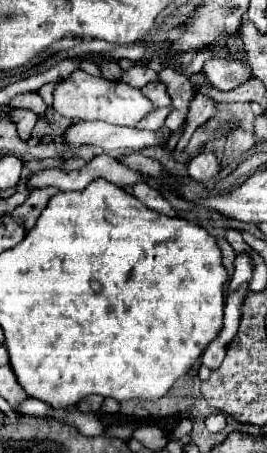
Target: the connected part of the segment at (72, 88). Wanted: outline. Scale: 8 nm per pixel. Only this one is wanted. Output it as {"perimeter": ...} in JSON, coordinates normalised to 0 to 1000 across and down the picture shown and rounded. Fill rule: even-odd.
{"perimeter":[[[292,152],[255,174],[210,183],[202,241],[232,258],[270,267],[390,267],[419,276],[509,280],[554,249],[577,245],[577,232],[517,192],[494,192],[464,179],[404,179],[390,170],[345,170]]]}

